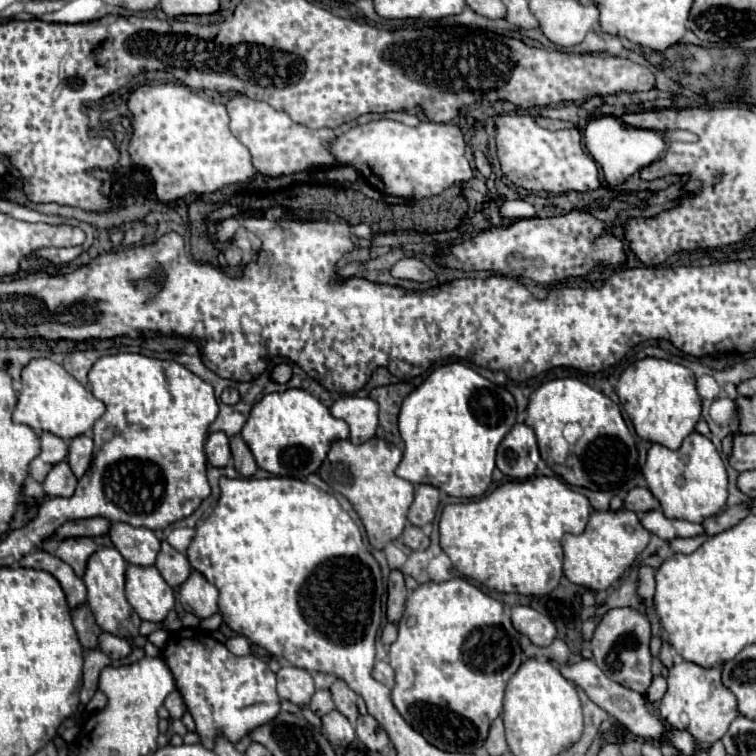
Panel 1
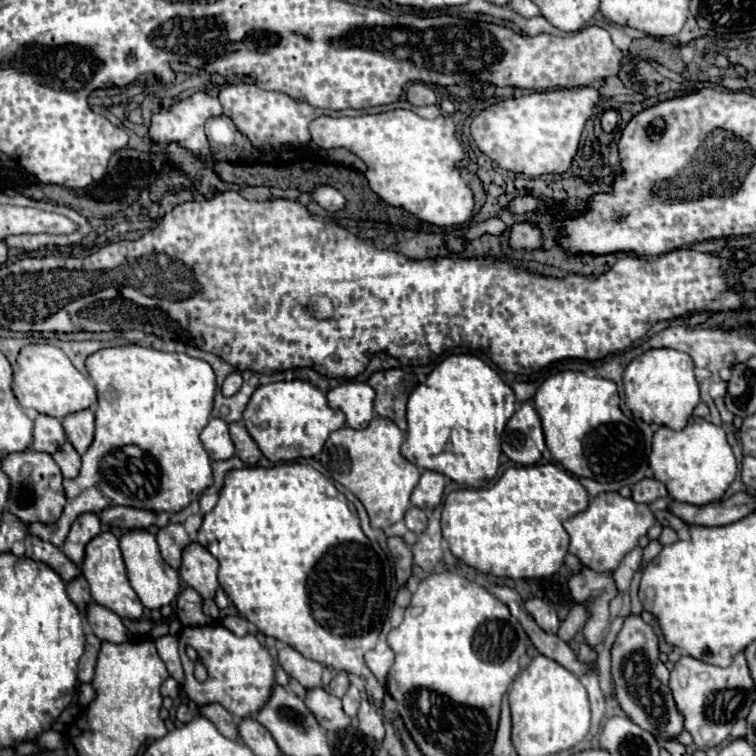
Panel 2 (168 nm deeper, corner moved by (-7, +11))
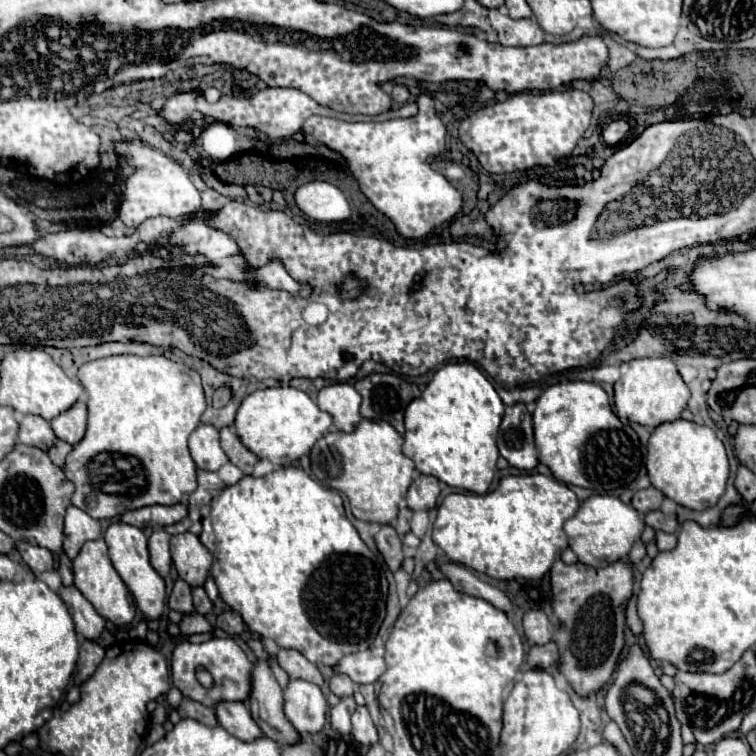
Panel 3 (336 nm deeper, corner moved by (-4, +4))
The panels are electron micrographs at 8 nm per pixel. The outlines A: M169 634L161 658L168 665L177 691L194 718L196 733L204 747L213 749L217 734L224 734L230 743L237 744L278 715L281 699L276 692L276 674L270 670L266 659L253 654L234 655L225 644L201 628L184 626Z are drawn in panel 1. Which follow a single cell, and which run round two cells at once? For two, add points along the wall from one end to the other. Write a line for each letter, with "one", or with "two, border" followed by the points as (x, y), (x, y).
A: one

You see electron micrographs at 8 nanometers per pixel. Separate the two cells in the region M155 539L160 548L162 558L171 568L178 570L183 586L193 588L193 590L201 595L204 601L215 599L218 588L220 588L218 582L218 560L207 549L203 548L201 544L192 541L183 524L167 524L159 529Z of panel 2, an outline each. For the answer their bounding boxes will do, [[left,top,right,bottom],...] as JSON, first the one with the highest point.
[[155,523,193,570],[178,542,218,600]]

